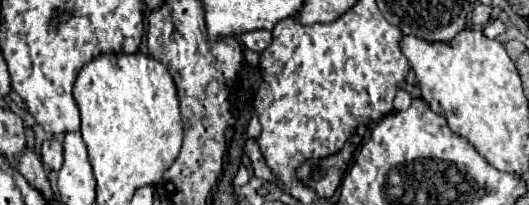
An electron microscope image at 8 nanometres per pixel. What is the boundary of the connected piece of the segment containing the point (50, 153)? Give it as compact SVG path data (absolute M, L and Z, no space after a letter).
M55 138L45 140L41 146L41 162L49 172L59 172L63 166L63 144Z

